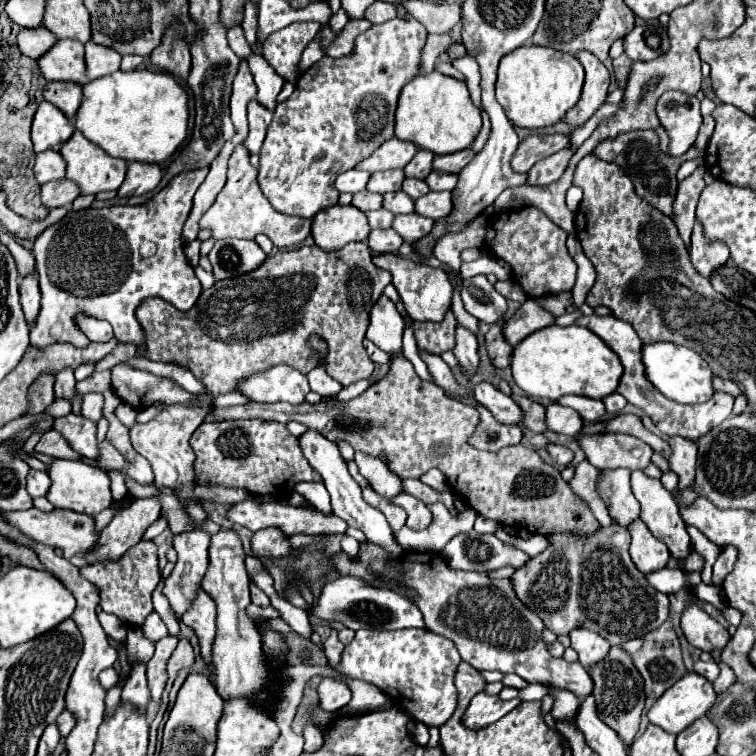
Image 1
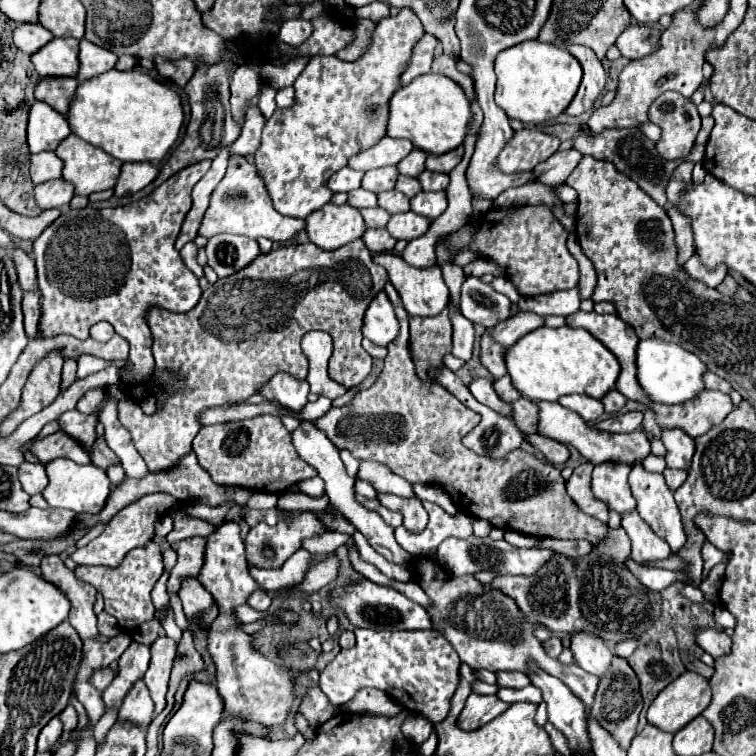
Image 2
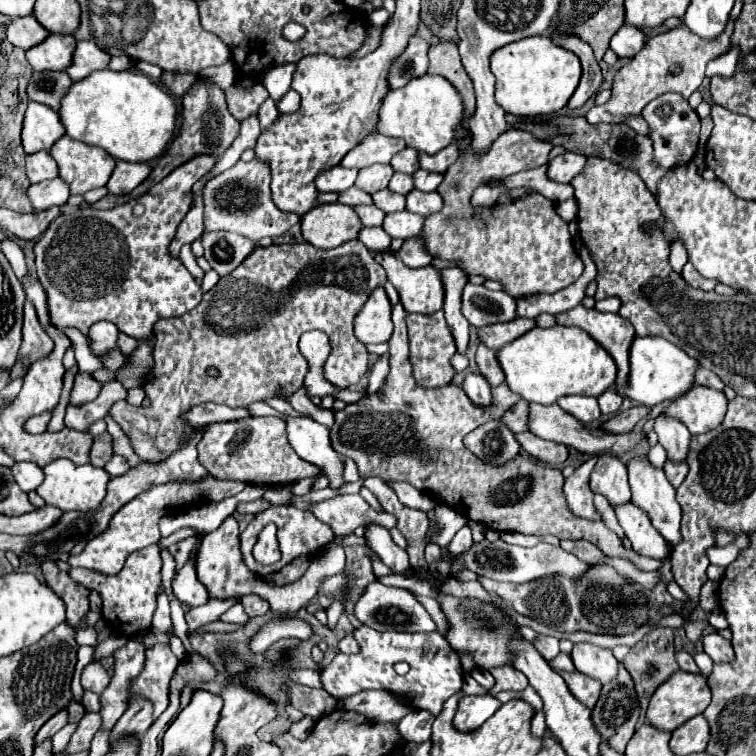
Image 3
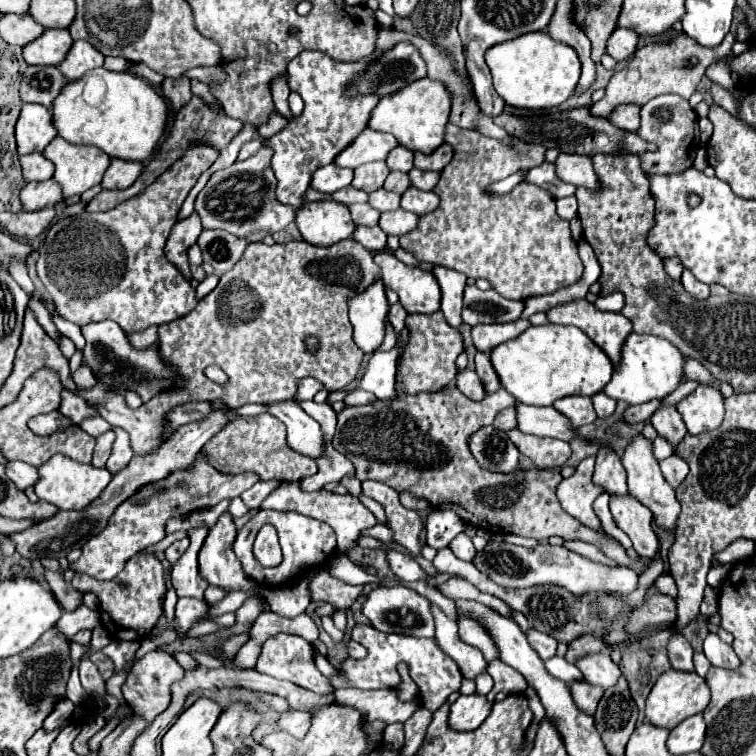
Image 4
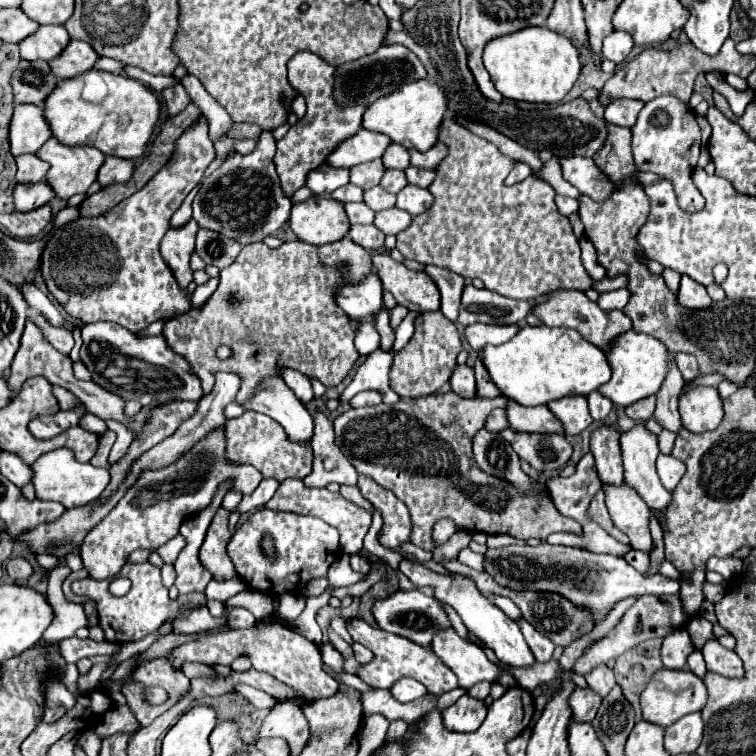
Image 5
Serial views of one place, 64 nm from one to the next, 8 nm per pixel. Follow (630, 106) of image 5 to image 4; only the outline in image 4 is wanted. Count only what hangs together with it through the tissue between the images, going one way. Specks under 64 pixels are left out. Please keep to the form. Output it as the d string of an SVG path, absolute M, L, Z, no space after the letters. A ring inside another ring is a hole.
M624 104L624 106L618 106L612 114L610 114L610 122L620 126L622 130L632 130L636 132L640 128L640 106L630 106L630 104Z

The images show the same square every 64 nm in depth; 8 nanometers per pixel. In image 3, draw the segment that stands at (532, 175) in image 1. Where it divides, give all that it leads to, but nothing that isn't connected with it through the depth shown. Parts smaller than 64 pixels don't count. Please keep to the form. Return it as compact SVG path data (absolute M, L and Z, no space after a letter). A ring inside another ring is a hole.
M564 152L556 158L552 158L546 166L548 166L548 178L554 182L570 182L572 176L576 176L578 172L582 172L586 164L586 156L578 154L578 152Z

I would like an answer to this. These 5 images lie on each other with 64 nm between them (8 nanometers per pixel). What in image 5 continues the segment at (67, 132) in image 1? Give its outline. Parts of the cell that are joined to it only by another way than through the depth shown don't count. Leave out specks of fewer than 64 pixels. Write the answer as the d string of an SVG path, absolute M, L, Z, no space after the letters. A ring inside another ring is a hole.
M32 104L16 106L10 124L10 144L14 156L38 152L50 136L52 130L44 116L42 106L32 106Z

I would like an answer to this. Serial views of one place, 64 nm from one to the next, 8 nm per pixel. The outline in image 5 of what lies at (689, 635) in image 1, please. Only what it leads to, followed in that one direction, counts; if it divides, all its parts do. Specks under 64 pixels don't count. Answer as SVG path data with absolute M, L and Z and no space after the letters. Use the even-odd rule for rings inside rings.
M708 640L702 648L702 654L704 654L708 670L718 672L728 678L742 678L744 676L742 660L738 658L738 654L724 648L718 640Z

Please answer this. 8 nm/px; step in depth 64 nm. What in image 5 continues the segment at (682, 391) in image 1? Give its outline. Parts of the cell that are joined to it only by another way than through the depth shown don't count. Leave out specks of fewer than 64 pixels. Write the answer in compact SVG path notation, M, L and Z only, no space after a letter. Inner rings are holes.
M628 330L612 342L612 350L606 356L612 368L612 378L604 386L600 386L598 392L618 406L630 406L642 398L656 394L668 374L670 350L662 340L656 340L648 334L636 334L634 330Z

